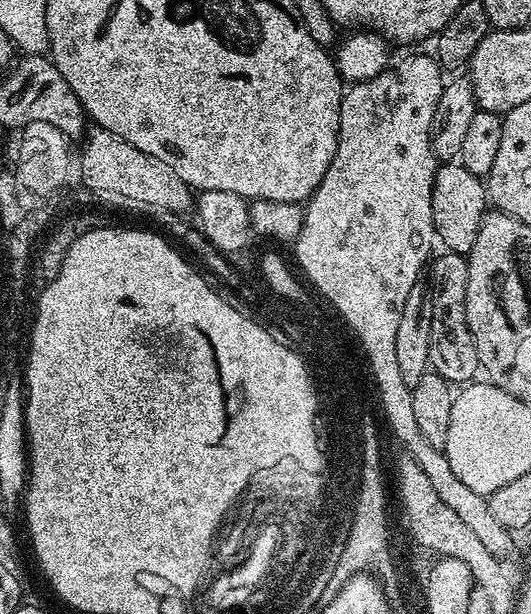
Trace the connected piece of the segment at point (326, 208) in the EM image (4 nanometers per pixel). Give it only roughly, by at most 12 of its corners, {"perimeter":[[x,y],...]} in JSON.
{"perimeter":[[416,53],[340,104],[299,272],[359,330],[388,429],[504,555],[509,530],[413,414],[398,323],[437,240],[446,84]]}

